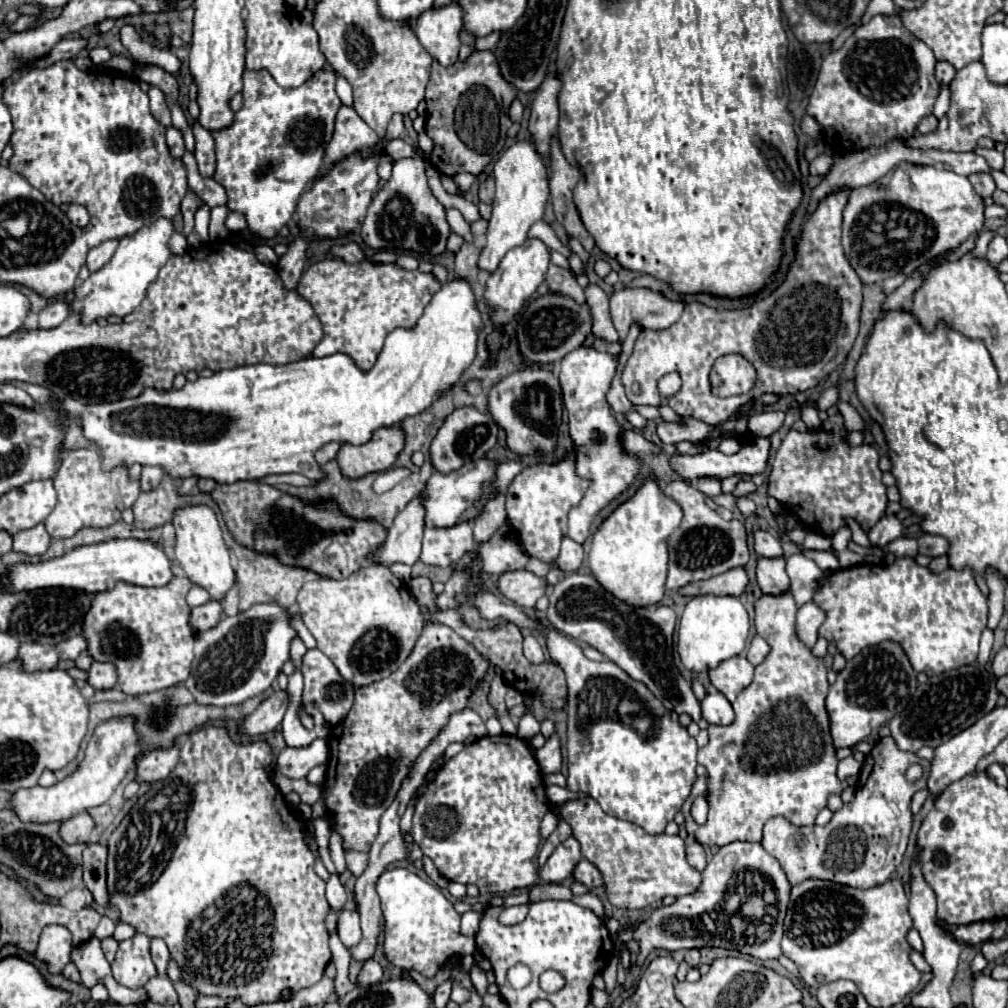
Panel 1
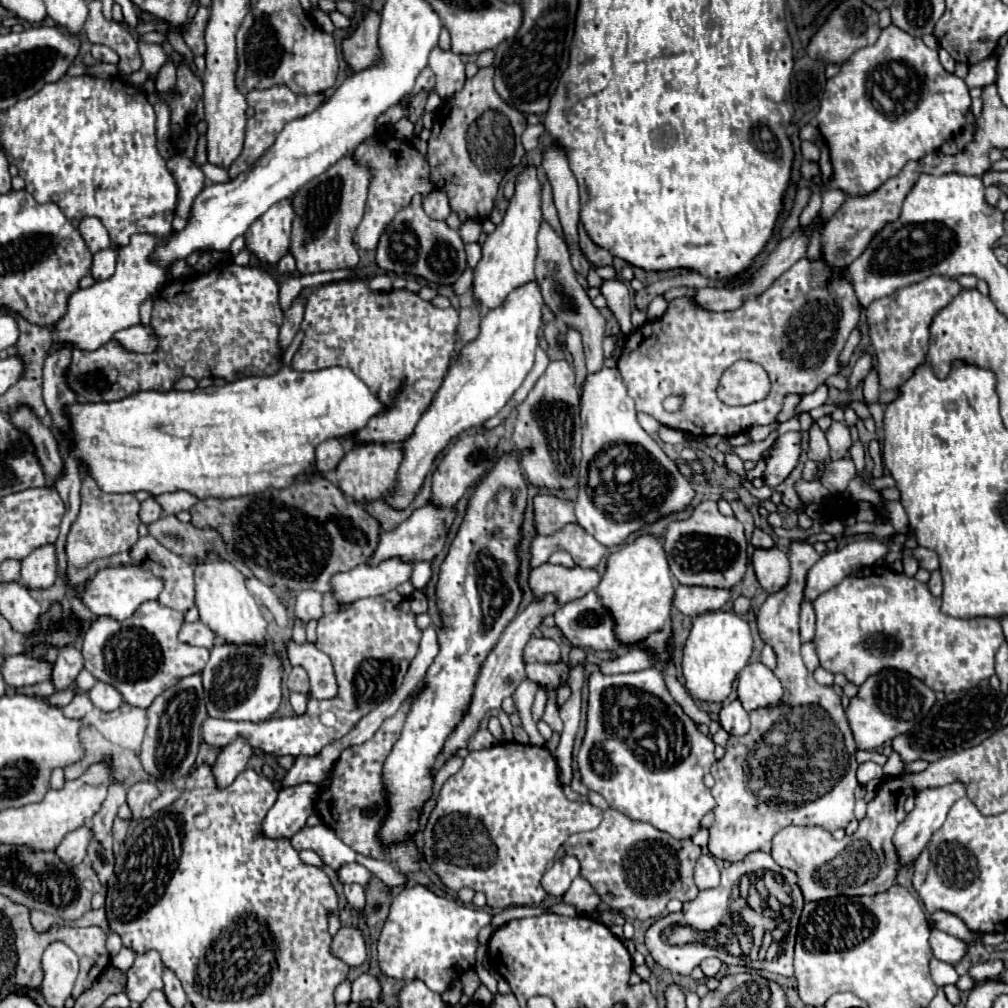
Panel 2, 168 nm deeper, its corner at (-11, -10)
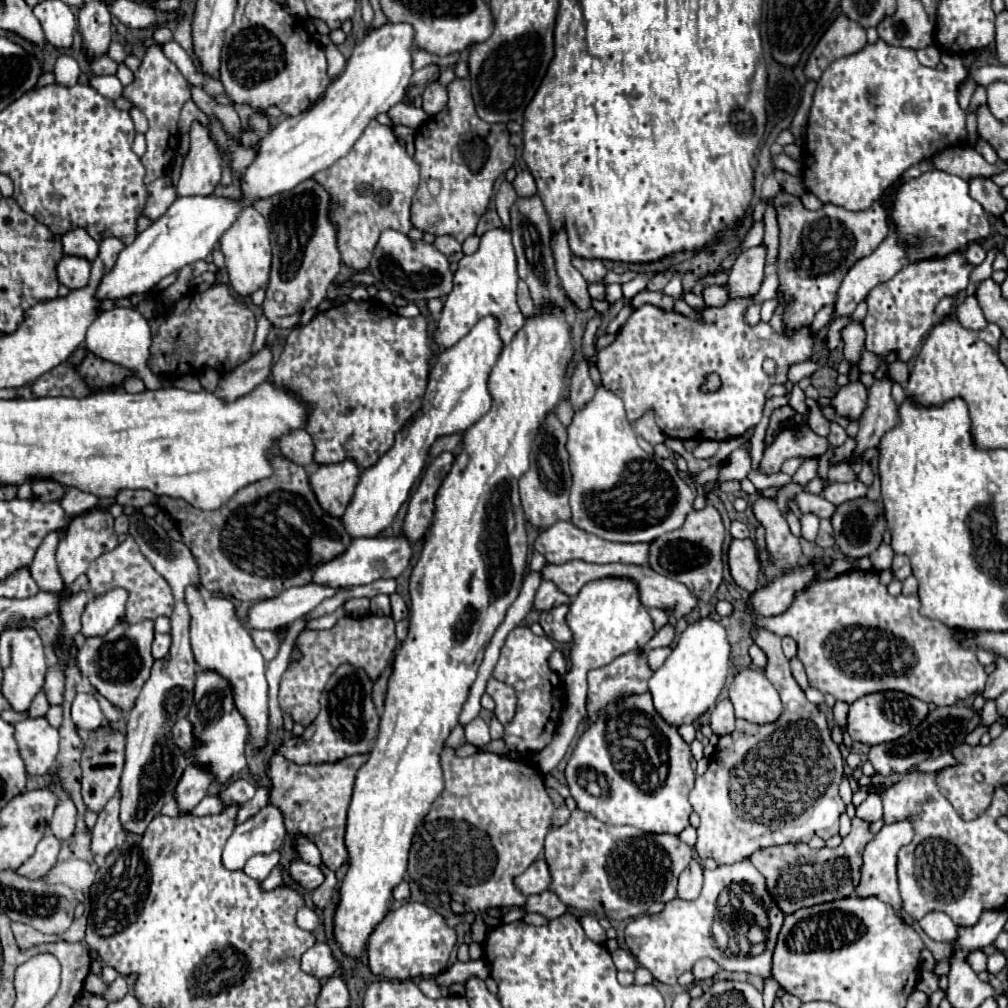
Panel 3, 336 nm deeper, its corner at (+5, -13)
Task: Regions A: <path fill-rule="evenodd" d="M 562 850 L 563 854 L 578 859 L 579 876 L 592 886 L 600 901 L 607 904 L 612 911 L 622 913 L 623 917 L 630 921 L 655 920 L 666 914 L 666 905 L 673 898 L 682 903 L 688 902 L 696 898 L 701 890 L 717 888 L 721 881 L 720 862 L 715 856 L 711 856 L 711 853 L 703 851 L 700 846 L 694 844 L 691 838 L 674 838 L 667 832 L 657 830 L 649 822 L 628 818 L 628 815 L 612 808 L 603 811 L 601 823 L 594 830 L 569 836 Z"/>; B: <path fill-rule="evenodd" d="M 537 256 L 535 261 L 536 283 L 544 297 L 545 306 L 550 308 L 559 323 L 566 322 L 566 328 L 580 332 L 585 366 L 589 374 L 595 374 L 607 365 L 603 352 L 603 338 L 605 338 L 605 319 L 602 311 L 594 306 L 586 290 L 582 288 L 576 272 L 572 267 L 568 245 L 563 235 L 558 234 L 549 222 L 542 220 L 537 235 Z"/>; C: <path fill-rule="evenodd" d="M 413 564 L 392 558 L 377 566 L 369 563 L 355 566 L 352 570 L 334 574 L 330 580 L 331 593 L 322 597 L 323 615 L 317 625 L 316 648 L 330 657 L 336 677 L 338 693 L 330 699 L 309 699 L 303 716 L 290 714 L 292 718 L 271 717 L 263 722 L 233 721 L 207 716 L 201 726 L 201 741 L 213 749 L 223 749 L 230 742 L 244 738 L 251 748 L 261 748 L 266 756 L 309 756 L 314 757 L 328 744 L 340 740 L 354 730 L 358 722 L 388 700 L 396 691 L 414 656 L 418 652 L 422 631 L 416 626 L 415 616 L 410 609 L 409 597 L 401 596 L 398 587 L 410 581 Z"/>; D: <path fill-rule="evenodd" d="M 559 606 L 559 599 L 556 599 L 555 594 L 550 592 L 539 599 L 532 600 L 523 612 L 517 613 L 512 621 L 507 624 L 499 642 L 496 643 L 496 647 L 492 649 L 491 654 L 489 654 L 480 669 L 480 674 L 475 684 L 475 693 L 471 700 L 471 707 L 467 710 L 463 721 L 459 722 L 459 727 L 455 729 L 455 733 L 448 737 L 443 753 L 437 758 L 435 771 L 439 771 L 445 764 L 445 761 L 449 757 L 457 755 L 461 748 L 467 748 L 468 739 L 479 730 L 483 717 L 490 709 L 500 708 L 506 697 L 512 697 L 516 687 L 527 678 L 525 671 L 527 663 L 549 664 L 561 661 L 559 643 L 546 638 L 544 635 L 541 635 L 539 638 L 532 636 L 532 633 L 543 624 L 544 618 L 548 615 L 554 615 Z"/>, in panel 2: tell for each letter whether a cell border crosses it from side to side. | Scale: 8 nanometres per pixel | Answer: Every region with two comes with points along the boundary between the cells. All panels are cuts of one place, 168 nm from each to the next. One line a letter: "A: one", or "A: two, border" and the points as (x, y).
A: two, border (703, 851), (697, 858), (692, 871), (693, 881), (699, 890)
B: one
C: two, border (397, 589), (394, 588), (386, 593), (363, 597), (344, 604), (337, 601), (330, 593)
D: two, border (531, 635), (522, 650), (522, 659), (526, 663)

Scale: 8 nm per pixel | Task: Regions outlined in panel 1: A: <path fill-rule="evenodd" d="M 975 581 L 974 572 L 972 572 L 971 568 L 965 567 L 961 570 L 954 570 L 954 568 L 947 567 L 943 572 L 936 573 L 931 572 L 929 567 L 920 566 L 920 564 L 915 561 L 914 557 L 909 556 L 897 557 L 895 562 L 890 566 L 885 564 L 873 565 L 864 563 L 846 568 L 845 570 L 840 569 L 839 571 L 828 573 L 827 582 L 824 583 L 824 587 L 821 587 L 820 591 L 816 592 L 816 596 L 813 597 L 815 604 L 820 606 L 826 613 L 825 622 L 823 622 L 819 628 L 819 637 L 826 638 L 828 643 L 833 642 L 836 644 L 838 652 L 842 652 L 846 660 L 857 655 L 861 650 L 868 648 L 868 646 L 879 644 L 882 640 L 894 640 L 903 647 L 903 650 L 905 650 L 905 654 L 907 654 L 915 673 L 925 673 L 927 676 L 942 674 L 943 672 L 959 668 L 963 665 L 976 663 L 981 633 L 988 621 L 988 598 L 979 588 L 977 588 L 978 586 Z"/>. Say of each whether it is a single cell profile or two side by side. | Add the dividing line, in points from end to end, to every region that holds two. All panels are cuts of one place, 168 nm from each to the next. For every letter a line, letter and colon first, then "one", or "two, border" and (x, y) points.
A: one

